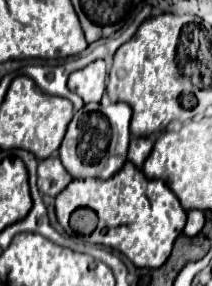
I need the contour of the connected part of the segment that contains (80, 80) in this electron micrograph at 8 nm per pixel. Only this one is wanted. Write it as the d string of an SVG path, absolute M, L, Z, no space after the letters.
M97 60L69 76L69 90L83 98L83 102L99 102L105 94L105 62Z

